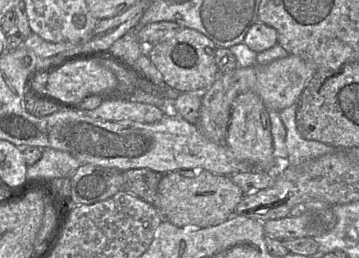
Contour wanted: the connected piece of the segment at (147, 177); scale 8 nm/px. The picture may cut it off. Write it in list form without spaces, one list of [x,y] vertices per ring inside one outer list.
[[[130,169],[122,172],[122,190],[158,207],[158,184],[164,174],[150,169]]]

